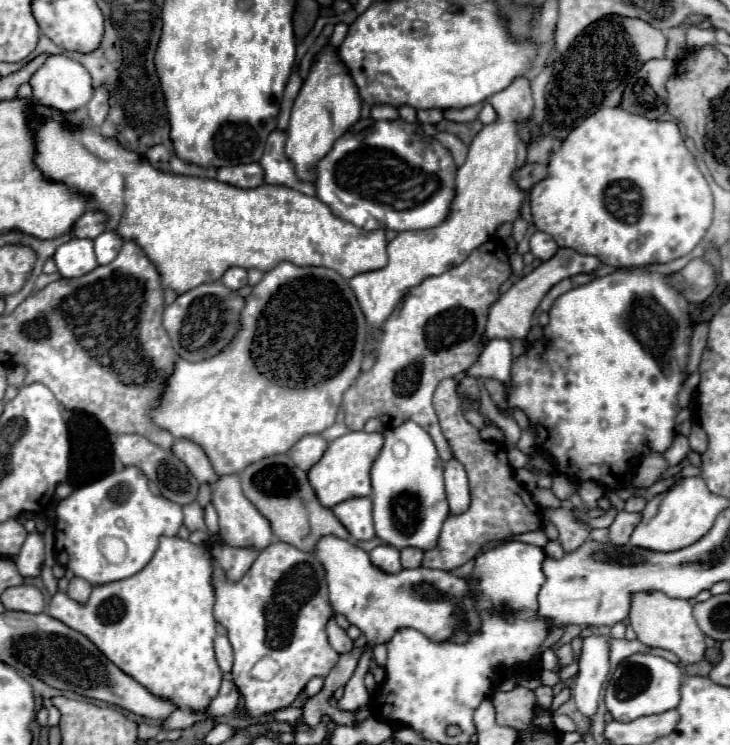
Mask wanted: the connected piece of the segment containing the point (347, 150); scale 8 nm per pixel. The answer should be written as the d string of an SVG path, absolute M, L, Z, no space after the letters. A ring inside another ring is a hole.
M376 121L372 127L360 133L342 135L330 153L316 165L318 177L312 181L316 197L330 207L330 211L360 227L360 229L384 229L384 231L426 231L442 225L450 213L452 199L456 195L456 165L450 151L434 137L426 135L418 123Z

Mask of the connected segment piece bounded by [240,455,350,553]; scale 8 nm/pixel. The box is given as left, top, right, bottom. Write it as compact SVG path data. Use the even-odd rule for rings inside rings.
M288 455L266 457L258 463L252 463L244 473L240 473L244 495L252 501L252 505L270 521L272 533L278 541L290 543L300 551L314 551L316 543L324 535L334 535L340 539L350 539L350 533L344 525L330 513L328 507L320 505L314 489L310 487L306 471L298 469Z

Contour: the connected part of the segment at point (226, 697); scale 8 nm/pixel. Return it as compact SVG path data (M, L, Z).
M222 681L220 693L218 693L218 695L216 695L216 699L212 701L212 705L206 709L206 713L208 713L208 715L212 715L212 717L228 715L228 713L236 711L238 701L240 701L240 693L238 693L236 685L234 685L232 681Z

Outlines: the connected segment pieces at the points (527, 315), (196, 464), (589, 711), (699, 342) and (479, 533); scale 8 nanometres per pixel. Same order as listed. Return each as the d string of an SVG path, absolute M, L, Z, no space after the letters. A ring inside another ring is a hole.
M558 249L558 253L540 263L536 269L532 269L528 275L524 275L522 279L518 279L506 293L502 293L498 297L498 301L494 301L488 309L488 321L486 321L486 327L484 327L484 337L490 341L494 337L526 337L530 325L532 325L532 315L536 311L536 307L540 305L544 293L548 293L548 289L552 289L552 285L560 283L562 279L566 277L572 277L572 275L578 275L578 273L590 273L598 267L598 259L592 257L592 255L582 255L582 253L576 253L574 249Z
M176 439L172 443L172 453L184 461L184 465L190 469L190 473L200 481L200 483L214 483L218 475L214 473L206 453L202 447L190 439Z
M592 633L590 637L584 639L576 683L572 687L576 707L588 719L592 719L592 715L596 713L598 697L604 687L608 671L610 671L610 637Z
M698 323L694 327L694 335L692 335L692 343L690 343L690 361L688 361L688 373L698 369L700 363L700 355L706 347L706 337L708 337L708 323Z
M454 379L442 381L434 393L434 409L440 419L442 433L452 447L454 457L464 465L470 481L470 509L462 515L450 515L444 521L442 533L434 549L424 551L422 565L428 569L444 569L452 571L466 561L474 559L484 545L494 541L506 541L514 535L536 531L542 527L540 507L532 501L532 495L526 493L512 477L512 467L508 465L506 449L498 443L484 441L480 431L472 427L462 413L464 399L456 393L458 383Z

